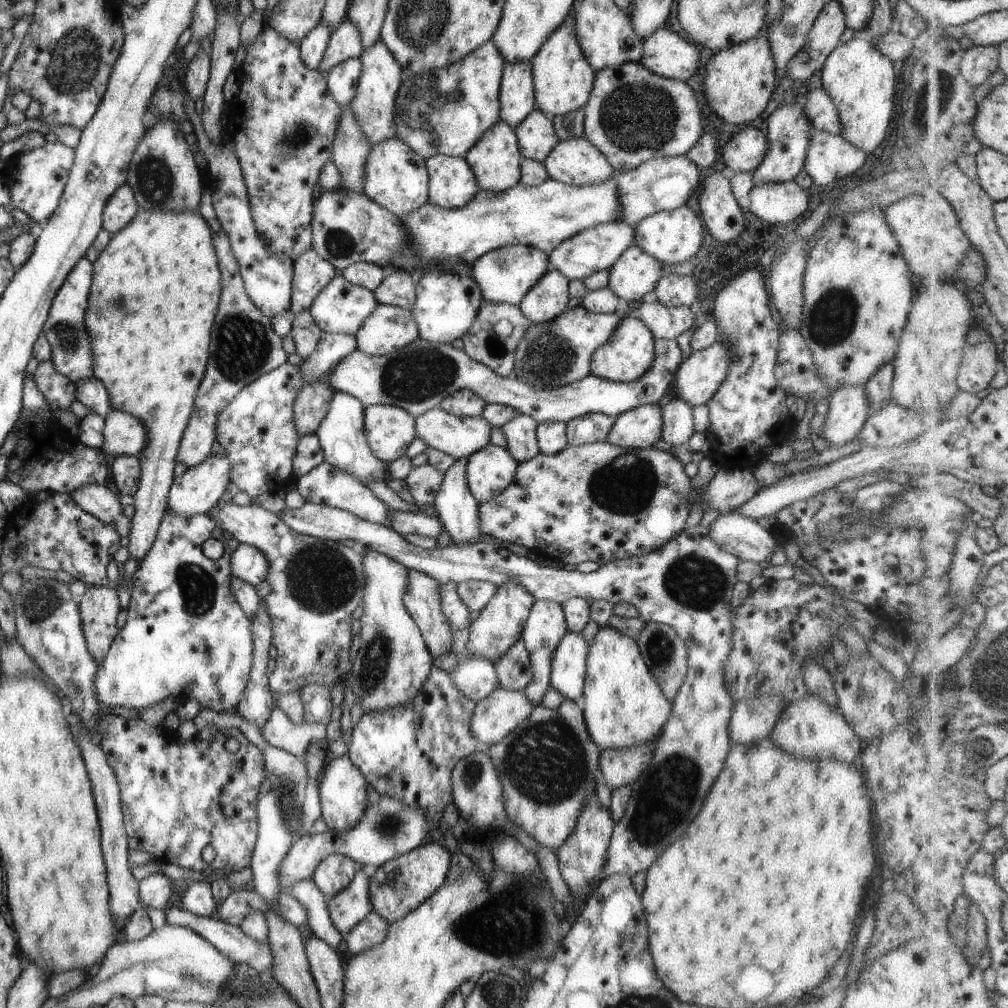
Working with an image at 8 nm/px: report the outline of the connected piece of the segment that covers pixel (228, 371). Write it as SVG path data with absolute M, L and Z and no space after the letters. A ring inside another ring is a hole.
M222 231L219 234L213 233L212 236L217 266L221 272L221 296L215 310L215 322L211 328L209 358L197 386L193 408L175 456L175 461L187 469L200 464L211 454L219 412L231 403L235 394L255 378L284 364L288 356L283 351L281 338L273 333L270 318L263 316L247 297L227 236Z

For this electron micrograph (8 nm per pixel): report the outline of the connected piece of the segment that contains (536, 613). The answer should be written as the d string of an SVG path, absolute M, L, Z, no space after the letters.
M536 600L529 608L529 614L521 632L520 640L525 644L525 650L529 652L529 660L531 660L531 680L525 686L523 694L525 698L533 705L539 705L543 699L545 690L549 687L549 664L551 664L551 656L555 651L555 646L559 644L561 638L567 633L564 615L559 604L547 600Z

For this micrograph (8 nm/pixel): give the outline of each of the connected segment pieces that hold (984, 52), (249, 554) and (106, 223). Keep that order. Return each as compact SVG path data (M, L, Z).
M967 43L960 72L973 88L987 84L989 76L1000 69L1000 54L995 46L978 46Z
M239 543L230 558L230 576L235 576L253 586L265 581L269 570L269 562L265 554L259 552L255 546Z
M121 184L107 200L101 216L102 230L110 235L118 232L129 223L135 216L137 204L133 197L131 188L126 184Z

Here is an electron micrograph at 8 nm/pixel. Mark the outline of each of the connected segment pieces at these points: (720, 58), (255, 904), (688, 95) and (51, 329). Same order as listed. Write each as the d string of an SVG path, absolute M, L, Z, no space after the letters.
M766 37L756 38L733 44L730 48L715 51L705 64L703 94L718 118L727 124L739 125L753 121L762 113L773 97L778 83L777 68L773 62L773 52Z
M232 887L232 892L229 896L217 906L217 916L218 920L225 922L225 924L238 926L239 922L243 920L243 916L249 914L251 910L263 913L265 910L269 910L269 906L254 891L248 892Z
M625 62L625 64L611 66L611 68L603 68L603 70L595 72L589 99L585 102L585 105L582 108L583 113L585 114L582 137L584 137L594 148L597 148L597 150L599 150L599 152L607 158L607 164L613 168L615 175L623 174L623 172L629 172L629 170L637 168L639 164L651 158L683 155L687 152L687 150L689 150L689 148L691 148L691 146L693 146L693 144L695 144L695 142L697 142L697 140L699 140L699 136L703 134L699 104L695 98L695 93L686 84L686 82L656 76L653 72L644 68L639 62Z
M83 256L73 266L73 269L67 274L63 284L57 290L42 329L42 334L49 344L49 360L53 364L53 368L72 383L83 380L83 378L93 378L91 346L89 345L87 330L85 330L85 308L87 308L91 280L92 263Z

